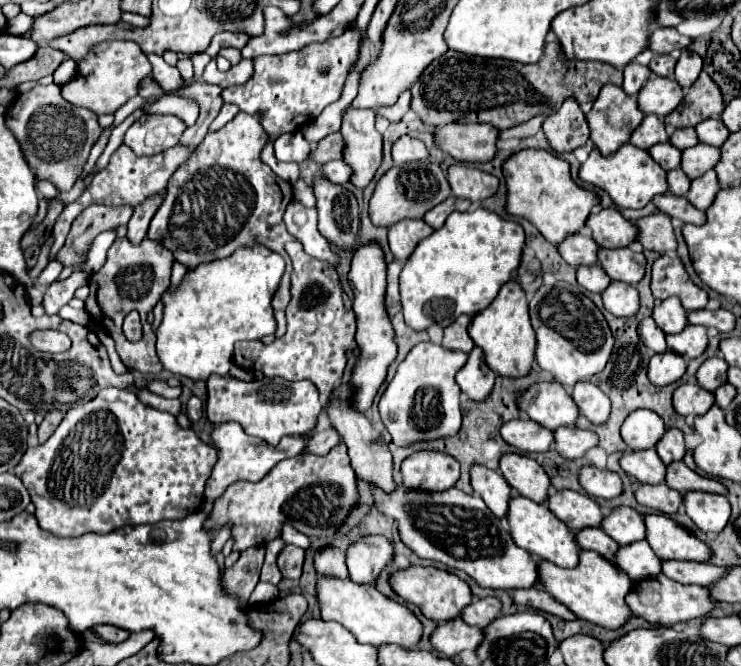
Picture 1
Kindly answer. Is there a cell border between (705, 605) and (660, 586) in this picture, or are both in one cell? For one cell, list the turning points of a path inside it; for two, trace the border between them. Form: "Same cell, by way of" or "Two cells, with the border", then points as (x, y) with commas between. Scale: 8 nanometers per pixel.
Same cell, by way of (682, 600)

